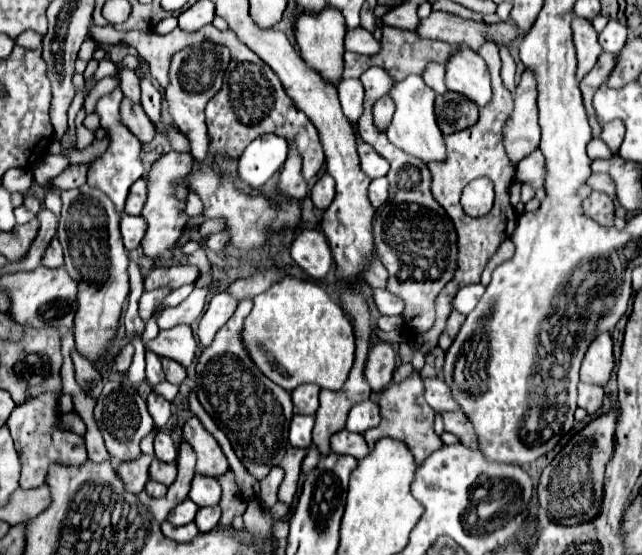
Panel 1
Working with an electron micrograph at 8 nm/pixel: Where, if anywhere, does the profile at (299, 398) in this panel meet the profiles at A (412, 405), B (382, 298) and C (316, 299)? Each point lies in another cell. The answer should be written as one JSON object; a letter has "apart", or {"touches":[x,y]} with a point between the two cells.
{"A":"apart","B":"apart","C":{"touches":[307,383]}}

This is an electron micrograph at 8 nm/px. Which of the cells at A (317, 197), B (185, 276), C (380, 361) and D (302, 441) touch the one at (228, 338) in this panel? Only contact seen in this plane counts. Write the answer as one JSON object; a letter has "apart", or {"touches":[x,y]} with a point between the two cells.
{"A":"apart","B":"apart","C":"apart","D":{"touches":[287,429]}}

